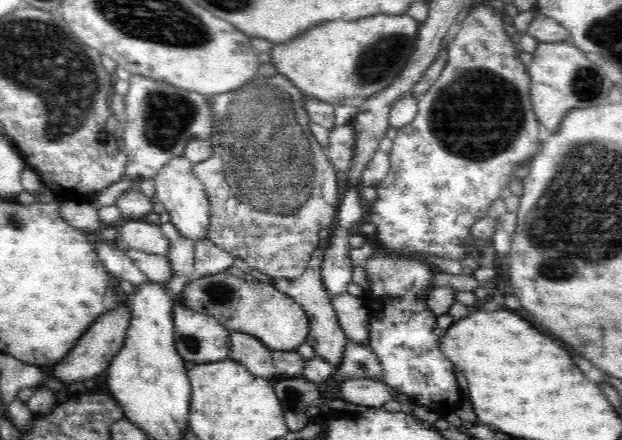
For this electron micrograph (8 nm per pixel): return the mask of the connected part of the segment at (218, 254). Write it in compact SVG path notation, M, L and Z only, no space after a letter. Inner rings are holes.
M203 239L194 246L194 271L197 277L217 275L219 271L229 269L236 259L209 239Z

